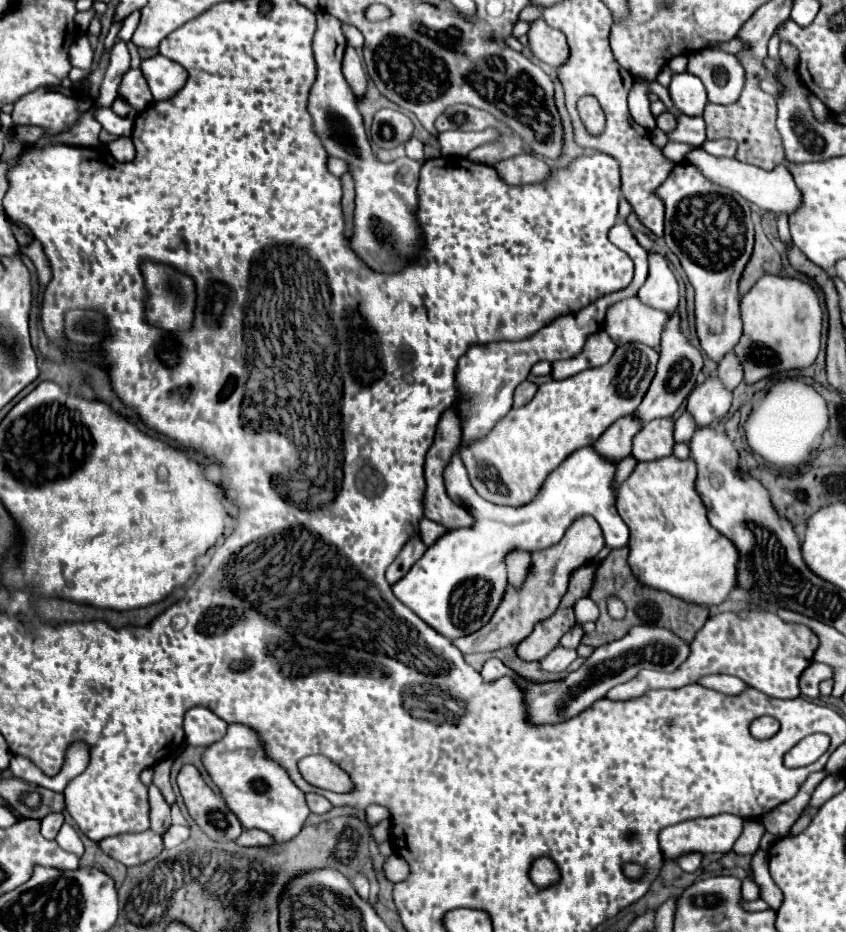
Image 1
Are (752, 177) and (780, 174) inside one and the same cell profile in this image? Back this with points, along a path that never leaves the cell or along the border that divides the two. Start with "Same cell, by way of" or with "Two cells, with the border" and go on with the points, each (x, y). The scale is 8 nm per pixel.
Same cell, by way of (767, 182)

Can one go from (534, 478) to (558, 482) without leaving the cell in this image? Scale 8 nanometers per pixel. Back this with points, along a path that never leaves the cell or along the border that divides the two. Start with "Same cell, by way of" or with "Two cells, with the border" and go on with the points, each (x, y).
Two cells, with the border (526, 505), (536, 499), (547, 477), (553, 471), (556, 471), (556, 468), (559, 468), (560, 464), (563, 464), (563, 461), (568, 459), (568, 457)

